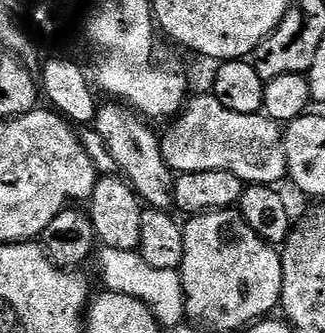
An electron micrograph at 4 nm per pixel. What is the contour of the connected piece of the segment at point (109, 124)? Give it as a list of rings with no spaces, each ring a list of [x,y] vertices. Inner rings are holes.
[[[123,104],[98,107],[93,127],[104,137],[105,146],[117,162],[119,174],[131,185],[140,202],[153,210],[170,211],[175,204],[175,171],[165,164],[160,135],[150,130],[148,123]]]

